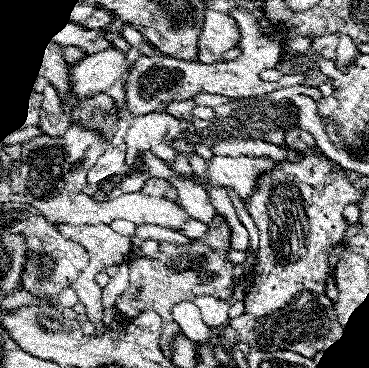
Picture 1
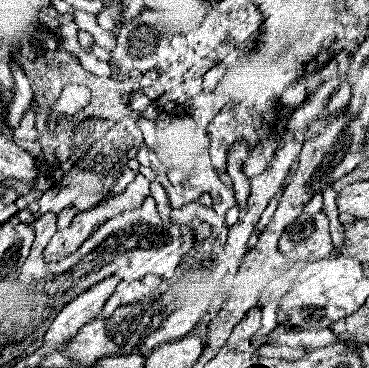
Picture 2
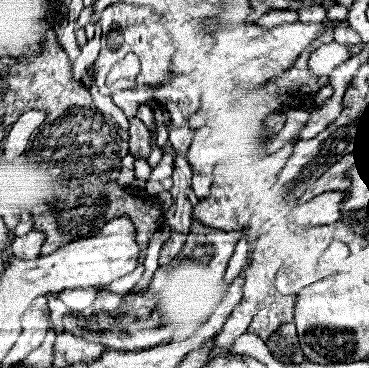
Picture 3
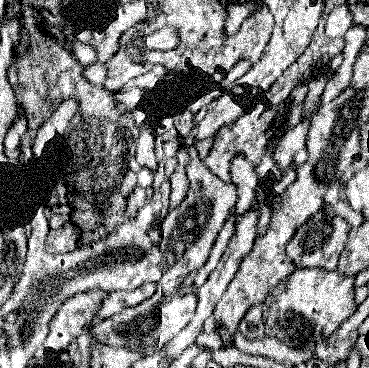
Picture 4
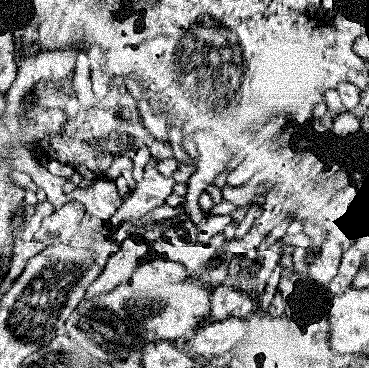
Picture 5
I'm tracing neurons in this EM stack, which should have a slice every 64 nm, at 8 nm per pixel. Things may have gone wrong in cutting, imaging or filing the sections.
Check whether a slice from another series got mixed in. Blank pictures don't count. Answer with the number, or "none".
none

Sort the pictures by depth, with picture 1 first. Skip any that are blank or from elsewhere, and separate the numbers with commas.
1, 5, 2, 4, 3

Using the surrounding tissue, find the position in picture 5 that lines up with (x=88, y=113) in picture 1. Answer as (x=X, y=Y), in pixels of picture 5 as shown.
(x=195, y=327)

